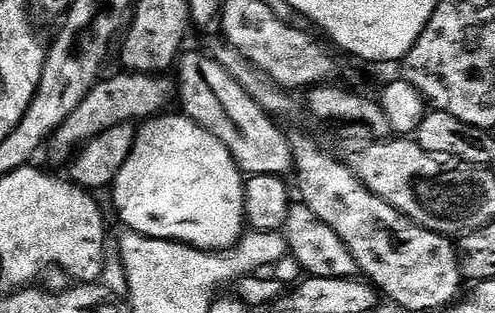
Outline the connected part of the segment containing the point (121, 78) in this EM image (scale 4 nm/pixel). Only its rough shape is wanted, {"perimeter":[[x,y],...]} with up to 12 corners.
{"perimeter":[[133,72],[99,80],[48,143],[65,163],[125,122],[161,115],[169,77]]}

